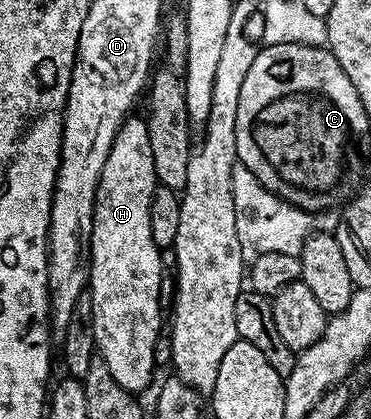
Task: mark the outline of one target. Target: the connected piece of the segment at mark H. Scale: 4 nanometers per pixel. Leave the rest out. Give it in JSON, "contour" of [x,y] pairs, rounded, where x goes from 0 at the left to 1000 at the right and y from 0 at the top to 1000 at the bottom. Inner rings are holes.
{"contour":[[[345,277],[315,313],[272,408],[251,504],[240,697],[264,850],[337,933],[375,943],[423,890],[415,819],[434,788],[429,697],[439,690],[439,623],[429,616],[434,597],[412,580],[396,511],[396,482],[412,475],[423,439],[412,358],[394,286],[364,277]]]}

